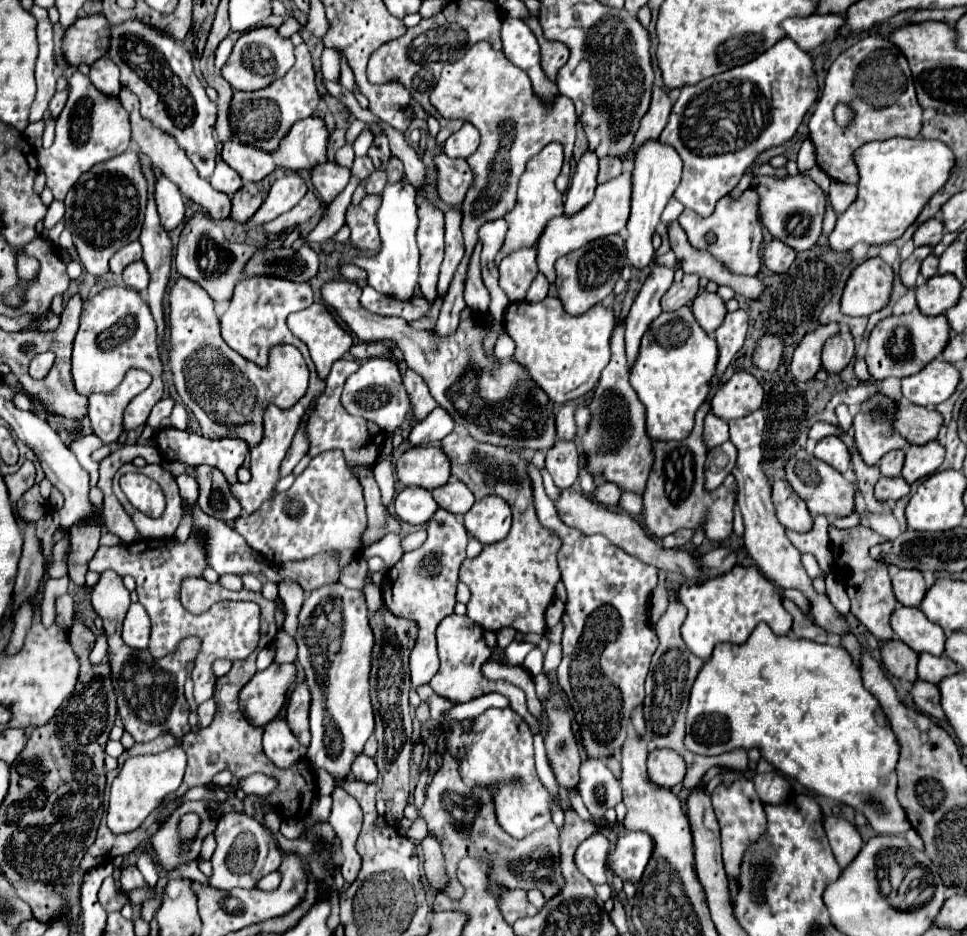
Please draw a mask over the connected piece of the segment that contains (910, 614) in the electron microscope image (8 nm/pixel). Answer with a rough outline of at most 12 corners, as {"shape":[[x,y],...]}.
{"shape":[[896,606],[890,626],[914,652],[944,654],[944,630],[920,608]]}

